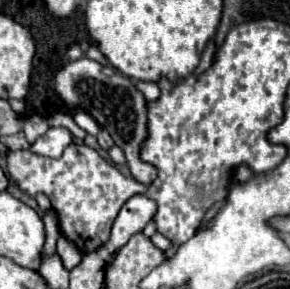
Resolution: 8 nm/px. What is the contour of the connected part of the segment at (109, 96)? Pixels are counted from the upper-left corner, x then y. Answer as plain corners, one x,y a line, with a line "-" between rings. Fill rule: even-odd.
86,56
76,62
64,64
62,70
58,70
54,80
56,80
56,92
68,104
68,108
86,110
102,128
110,132
114,144
124,150
126,164
130,168
132,178
142,184
150,184
156,178
156,168
140,160
140,146
148,136
146,98
142,96
142,92
136,90
132,80
126,78
126,82
122,82
122,76
114,68
102,66
96,60
90,60

